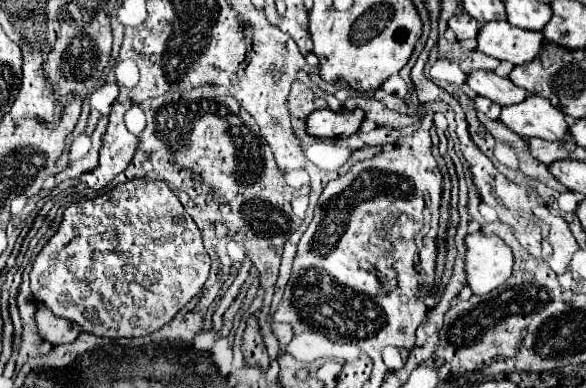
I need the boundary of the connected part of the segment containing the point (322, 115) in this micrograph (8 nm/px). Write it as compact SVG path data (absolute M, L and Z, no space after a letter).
M325 108L309 114L307 134L315 138L347 138L359 130L361 122L363 122L363 110L333 112Z

